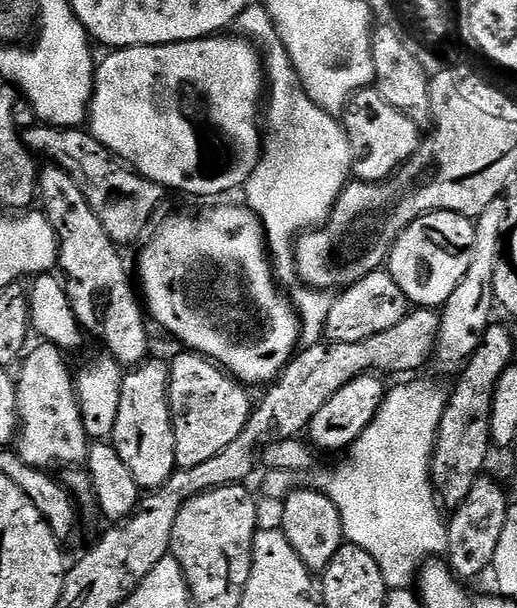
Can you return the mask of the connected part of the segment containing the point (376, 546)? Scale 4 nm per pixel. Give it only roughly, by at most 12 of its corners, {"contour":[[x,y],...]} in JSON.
{"contour":[[387,389],[331,474],[266,470],[327,494],[343,539],[411,589],[448,551],[430,482],[447,391]]}

